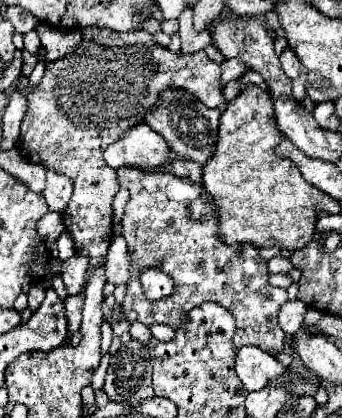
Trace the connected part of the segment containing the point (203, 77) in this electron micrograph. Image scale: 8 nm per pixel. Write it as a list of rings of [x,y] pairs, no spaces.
[[[82,40],[82,44],[78,46],[76,52],[72,52],[70,56],[66,56],[62,60],[52,62],[46,68],[40,86],[30,96],[26,96],[28,110],[22,120],[18,150],[22,154],[28,154],[28,152],[42,154],[42,164],[46,168],[72,178],[74,194],[72,194],[66,210],[62,212],[62,220],[64,220],[66,232],[74,240],[76,252],[80,256],[90,256],[90,268],[86,270],[86,282],[90,280],[94,268],[98,268],[102,264],[102,260],[106,260],[106,250],[112,240],[112,200],[114,200],[116,192],[120,190],[116,170],[108,168],[102,158],[106,146],[110,146],[112,142],[122,138],[126,134],[126,130],[130,130],[132,126],[142,122],[146,116],[146,110],[156,102],[158,92],[164,88],[174,86],[174,88],[188,90],[194,96],[198,96],[198,100],[202,100],[206,106],[220,108],[222,104],[226,104],[224,94],[222,94],[224,84],[220,82],[220,74],[222,74],[222,64],[212,62],[204,50],[194,52],[194,54],[176,54],[162,46],[154,46],[154,48],[142,46],[140,50],[134,46],[104,48],[92,40]]]

